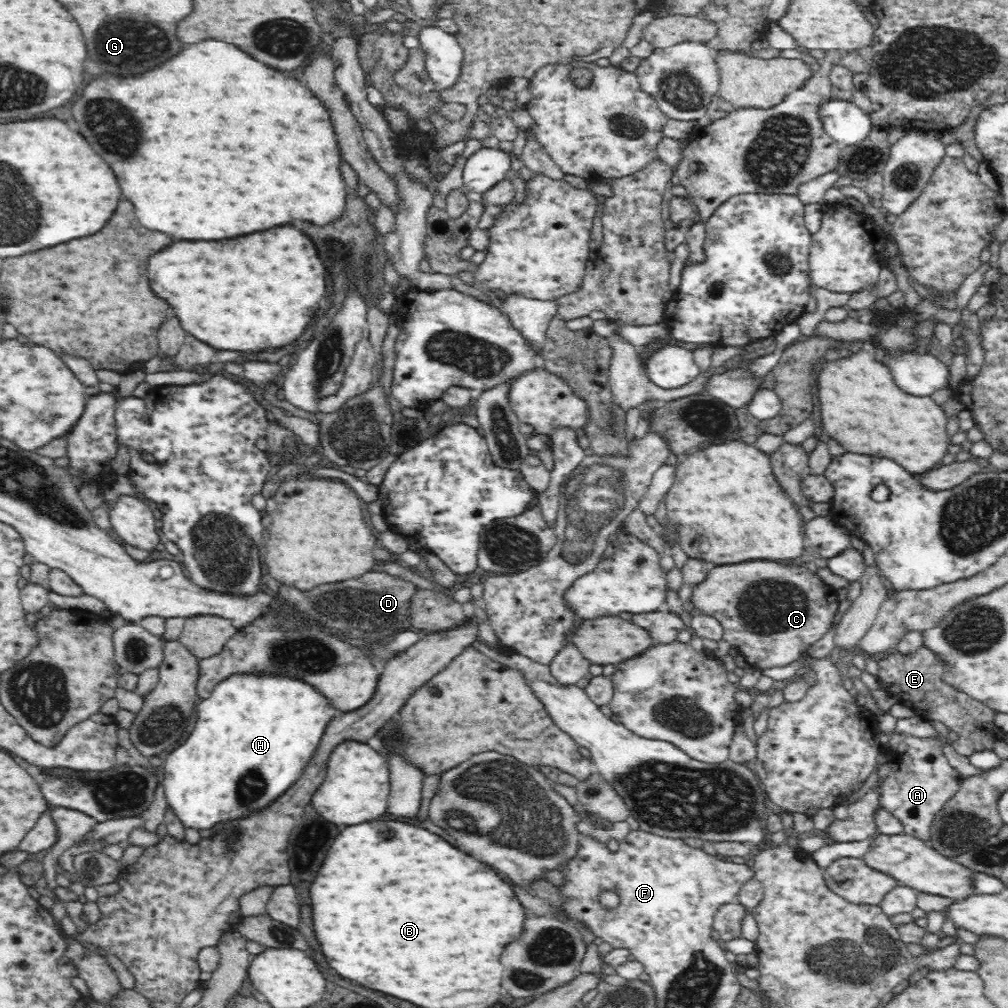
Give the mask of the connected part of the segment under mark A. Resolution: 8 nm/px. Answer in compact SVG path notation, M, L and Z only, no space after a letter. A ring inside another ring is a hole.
M906 735L897 746L896 758L890 762L890 773L879 788L879 806L902 823L904 833L926 843L932 840L933 820L937 812L956 794L964 778L946 759L942 750L946 742L948 740L940 735L932 738ZM936 752L940 752L940 760L932 758Z

